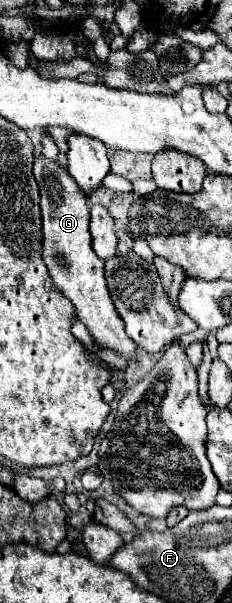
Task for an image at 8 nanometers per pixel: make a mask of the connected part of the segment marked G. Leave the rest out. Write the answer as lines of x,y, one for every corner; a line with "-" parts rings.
37,155
33,161
33,175
41,189
41,215
43,215
43,261
53,277
55,287
75,305
79,321
91,331
101,347
133,359
135,343
127,337
123,319
117,315
105,283
105,263
91,249
89,233
89,203
81,195
73,177
57,161

